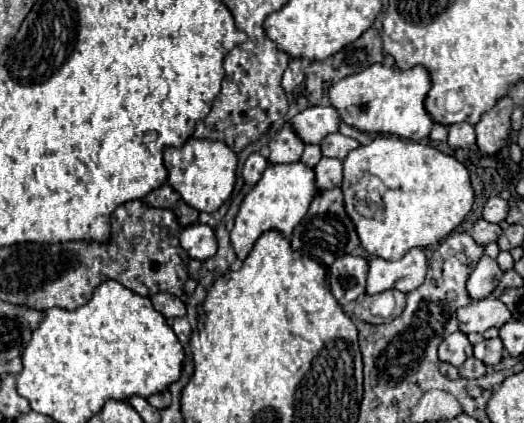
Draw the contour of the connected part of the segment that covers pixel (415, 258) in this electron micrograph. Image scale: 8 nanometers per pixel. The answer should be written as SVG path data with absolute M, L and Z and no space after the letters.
M411 248L399 260L373 258L369 262L367 276L367 294L377 294L389 288L411 292L425 280L427 272L427 256L421 248Z

